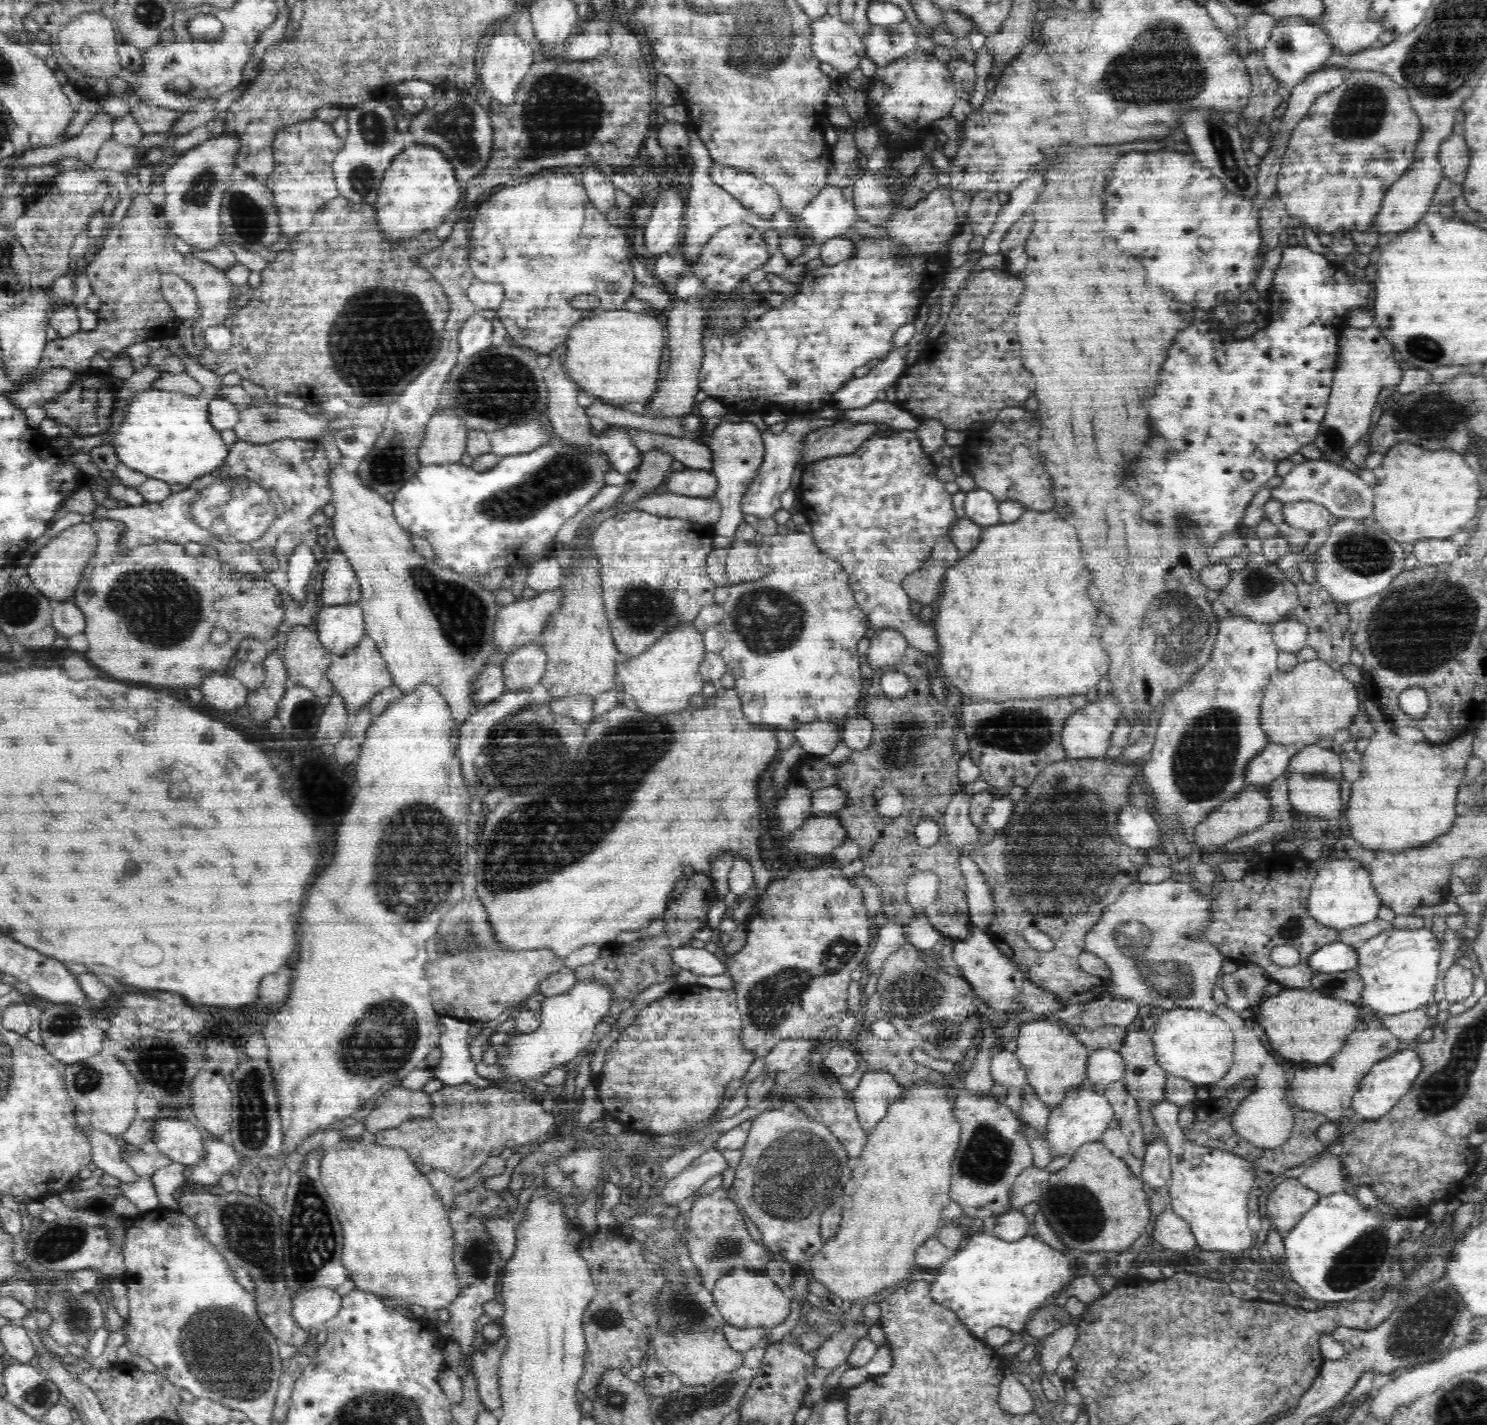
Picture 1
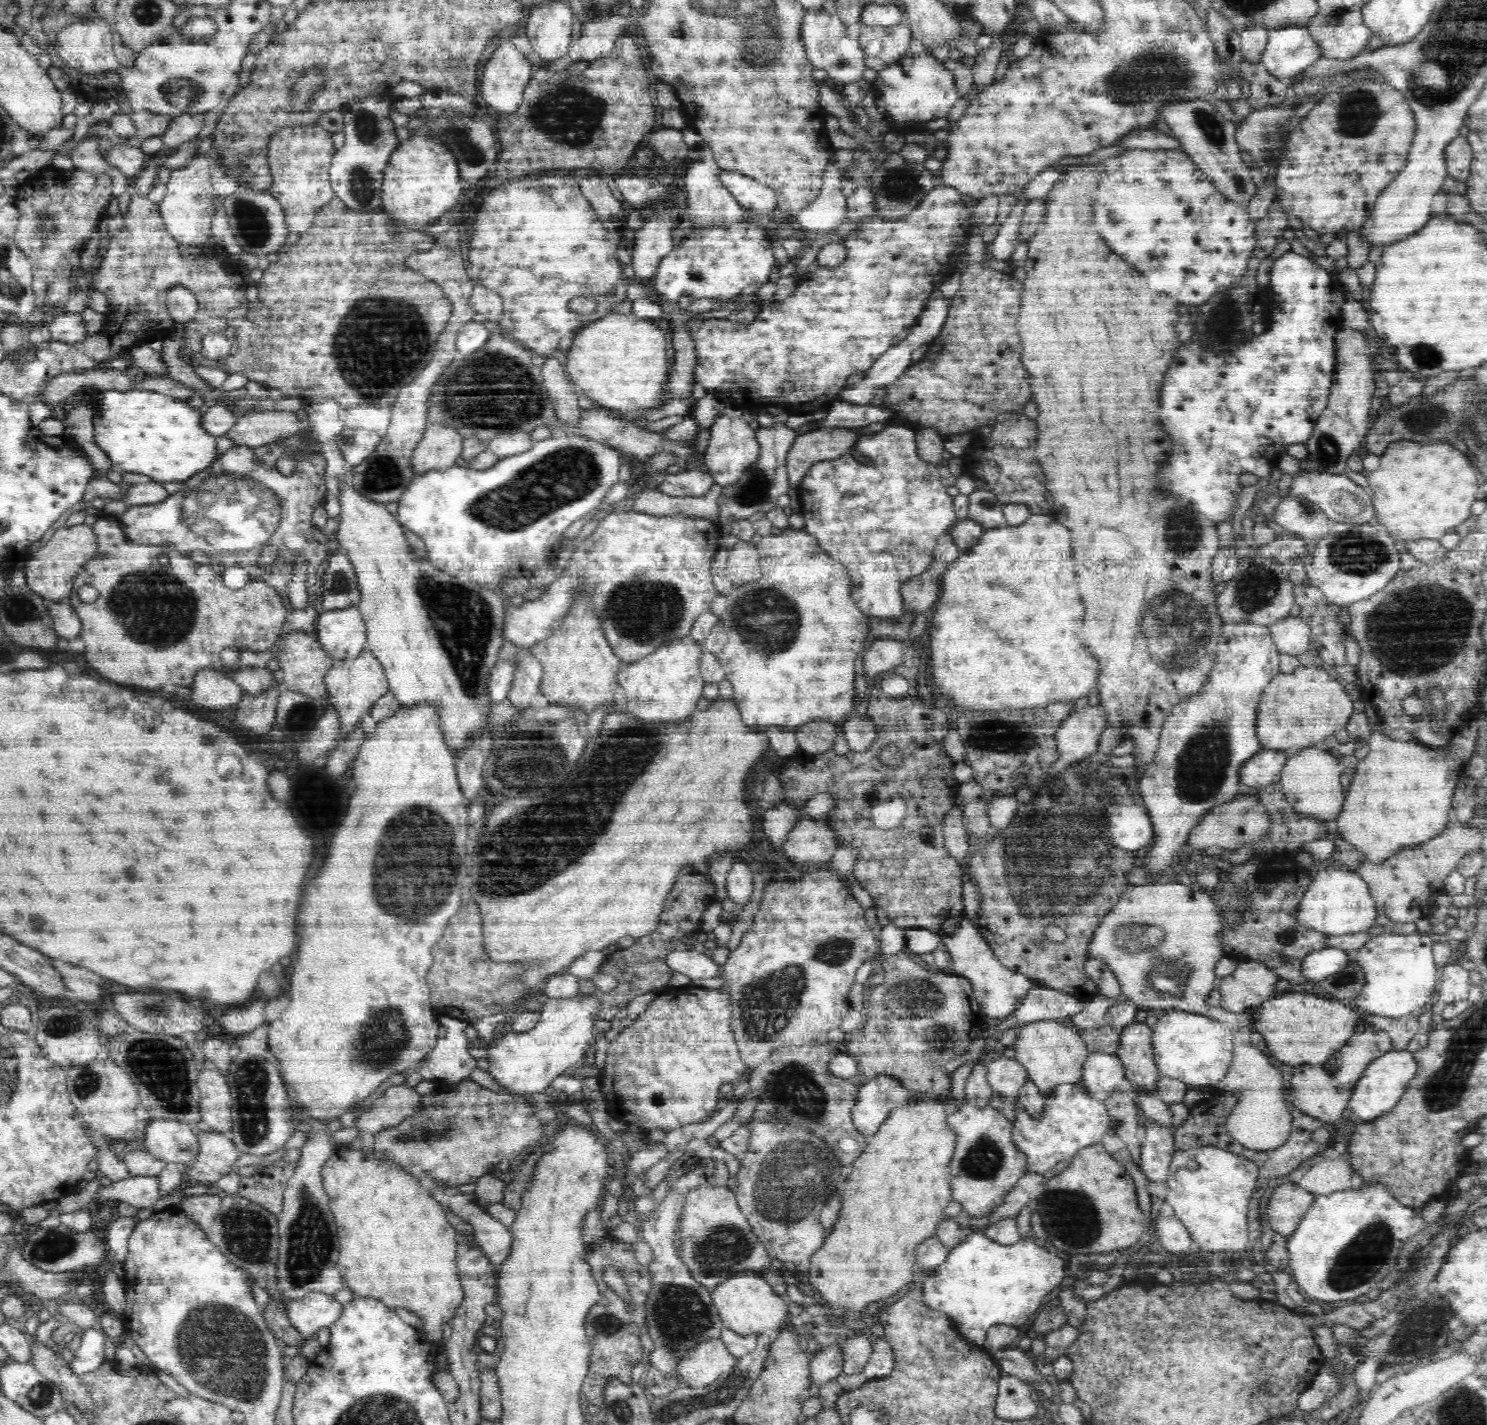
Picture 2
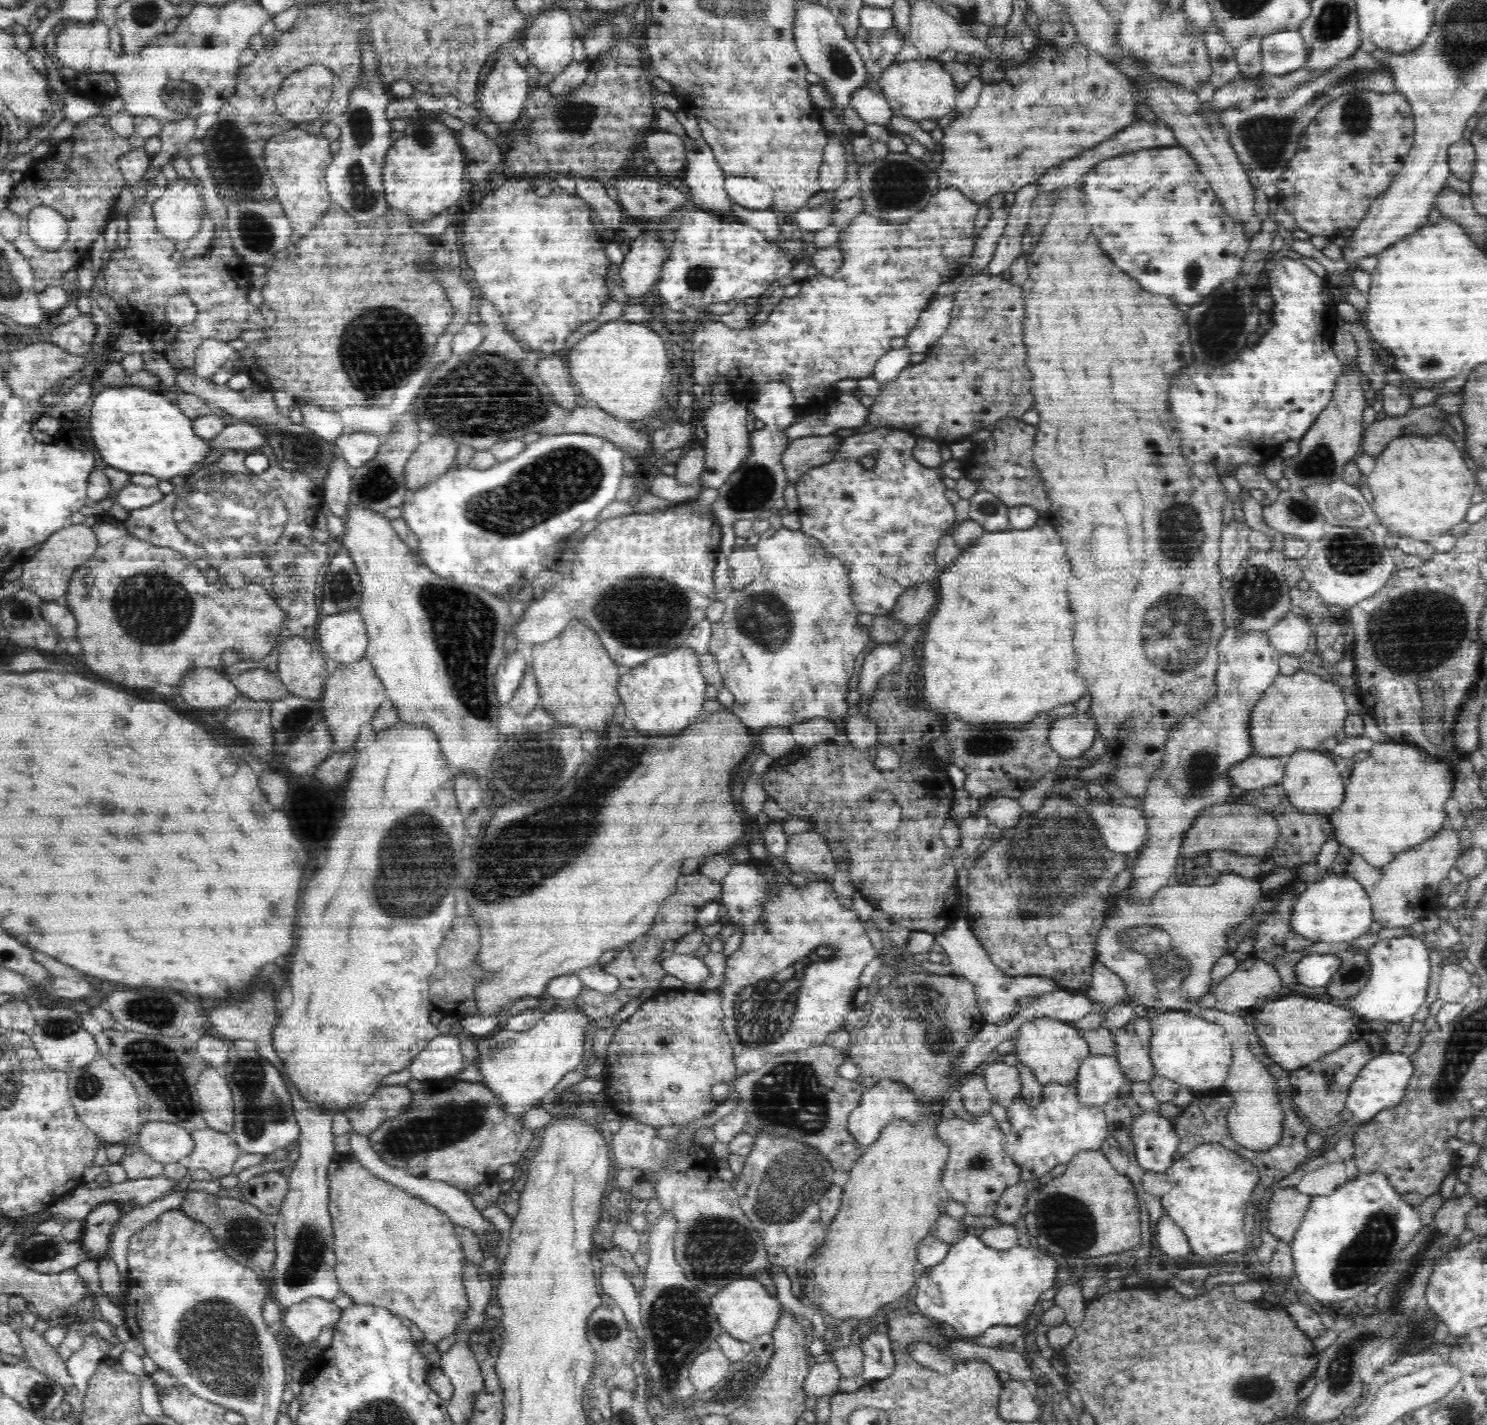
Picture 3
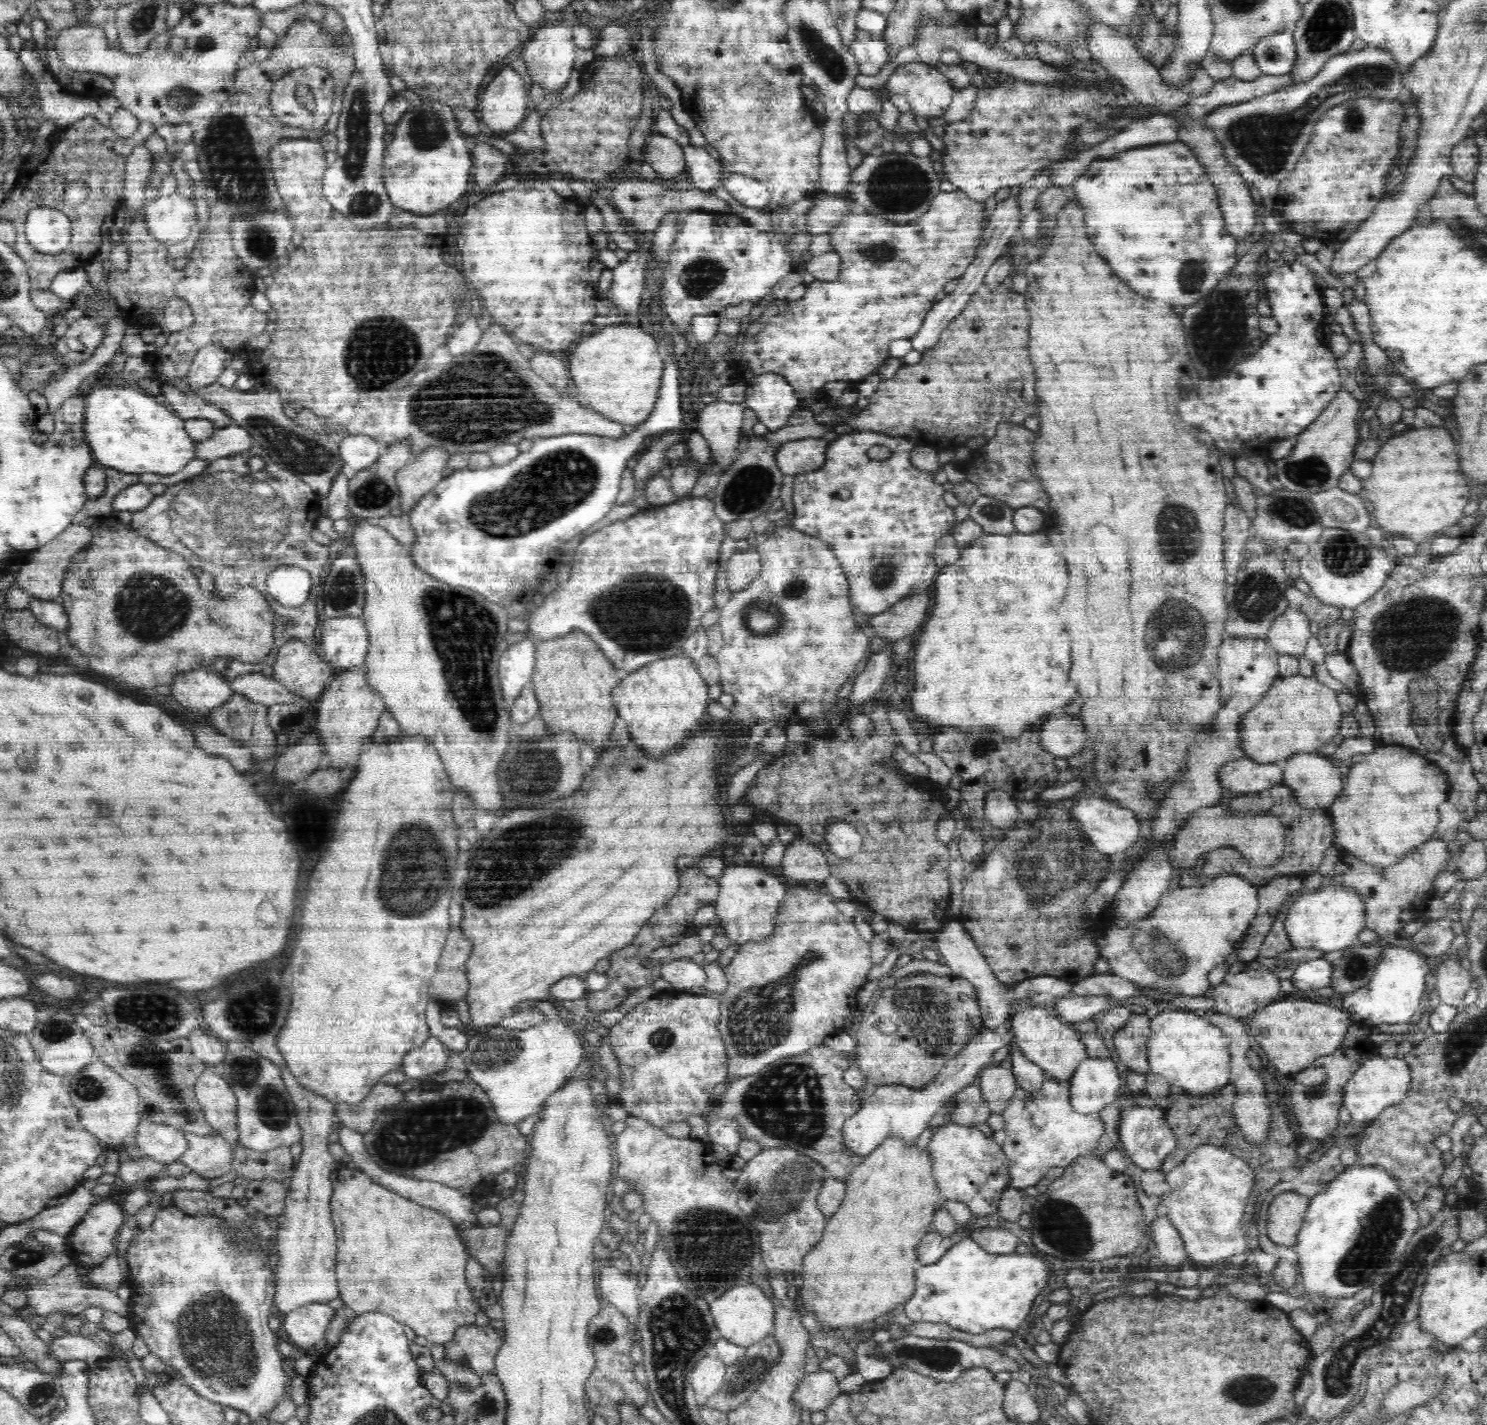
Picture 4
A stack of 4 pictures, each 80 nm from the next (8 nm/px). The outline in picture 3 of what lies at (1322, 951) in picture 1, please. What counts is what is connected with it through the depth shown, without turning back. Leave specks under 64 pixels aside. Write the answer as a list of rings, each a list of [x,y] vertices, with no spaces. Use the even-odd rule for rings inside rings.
[[[1314,954],[1306,956],[1295,966],[1295,980],[1297,984],[1320,988],[1328,985],[1332,976],[1339,969],[1341,960],[1335,954]]]

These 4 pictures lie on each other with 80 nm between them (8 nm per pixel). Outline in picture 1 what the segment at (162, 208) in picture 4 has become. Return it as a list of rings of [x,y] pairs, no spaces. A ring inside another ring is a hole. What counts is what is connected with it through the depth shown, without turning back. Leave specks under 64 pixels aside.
[[[224,132],[194,150],[175,160],[175,163],[165,172],[161,183],[166,191],[163,204],[164,217],[170,224],[172,237],[178,237],[191,247],[210,251],[216,248],[222,240],[221,219],[219,216],[222,204],[224,182],[228,182],[232,170],[236,168],[236,156],[240,152],[240,136],[236,132]]]

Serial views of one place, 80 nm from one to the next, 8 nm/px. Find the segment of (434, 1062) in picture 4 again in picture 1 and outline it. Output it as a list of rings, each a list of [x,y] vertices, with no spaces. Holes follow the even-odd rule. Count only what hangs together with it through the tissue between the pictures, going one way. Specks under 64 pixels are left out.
[[[442,1015],[439,1016],[439,1022],[446,1029],[437,1046],[440,1056],[438,1064],[432,1068],[433,1078],[441,1080],[444,1085],[472,1083],[480,1088],[494,1086],[493,1081],[476,1073],[476,1064],[470,1057],[468,1029],[471,1021]]]

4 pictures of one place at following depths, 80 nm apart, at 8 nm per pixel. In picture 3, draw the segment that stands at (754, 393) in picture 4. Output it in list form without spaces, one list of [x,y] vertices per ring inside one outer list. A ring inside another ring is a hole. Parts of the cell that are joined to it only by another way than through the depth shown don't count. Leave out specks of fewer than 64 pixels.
[[[766,383],[764,387],[758,387],[755,394],[746,402],[748,412],[752,413],[757,420],[761,420],[765,426],[756,428],[749,438],[752,444],[749,458],[737,468],[734,474],[718,489],[718,498],[711,504],[713,513],[716,515],[721,526],[722,540],[720,550],[724,556],[730,556],[736,547],[733,524],[738,520],[751,520],[766,516],[769,510],[774,508],[774,502],[783,498],[788,477],[781,463],[782,453],[789,446],[789,437],[785,435],[788,428],[795,421],[793,406],[794,395],[790,387],[784,383]]]

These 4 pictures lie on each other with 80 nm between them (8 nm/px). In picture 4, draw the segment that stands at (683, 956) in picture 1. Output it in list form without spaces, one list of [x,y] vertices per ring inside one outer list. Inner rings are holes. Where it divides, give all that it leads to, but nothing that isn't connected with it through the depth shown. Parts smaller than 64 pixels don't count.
[[[686,958],[665,961],[658,974],[676,991],[689,992],[694,986],[704,986],[707,981],[704,966]]]

